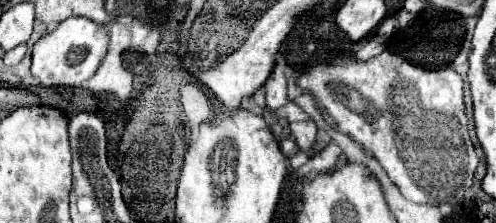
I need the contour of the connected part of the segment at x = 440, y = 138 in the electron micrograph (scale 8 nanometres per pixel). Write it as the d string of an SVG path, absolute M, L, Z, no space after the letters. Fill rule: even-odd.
M382 52L366 62L342 56L314 64L304 76L298 78L298 84L318 98L332 128L352 136L374 154L374 158L388 172L390 180L410 202L434 206L454 204L454 200L458 200L458 192L466 192L472 186L478 156L468 134L464 82L454 70L422 70L396 54Z

